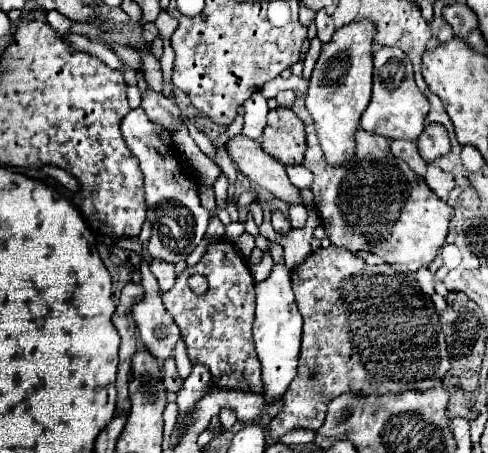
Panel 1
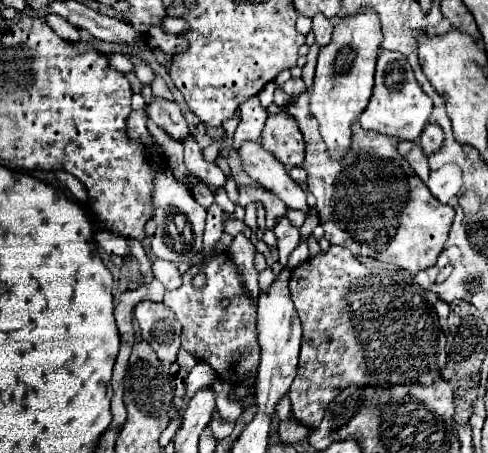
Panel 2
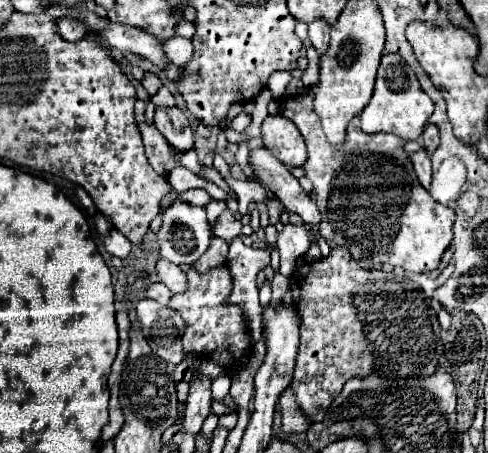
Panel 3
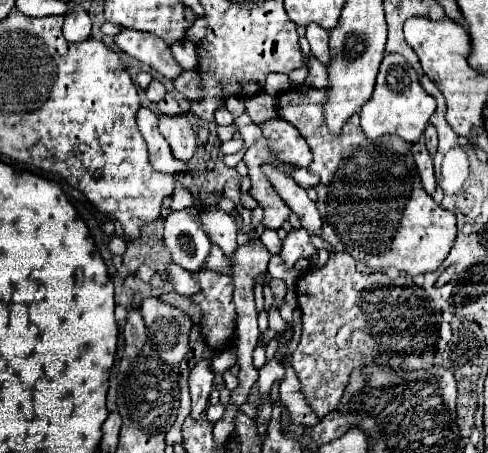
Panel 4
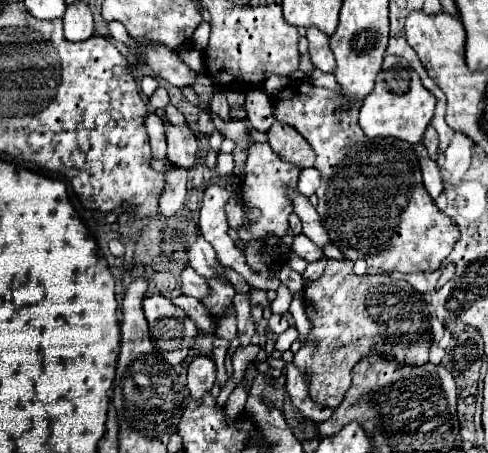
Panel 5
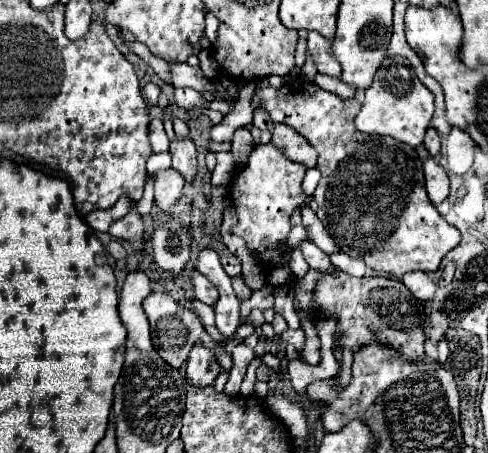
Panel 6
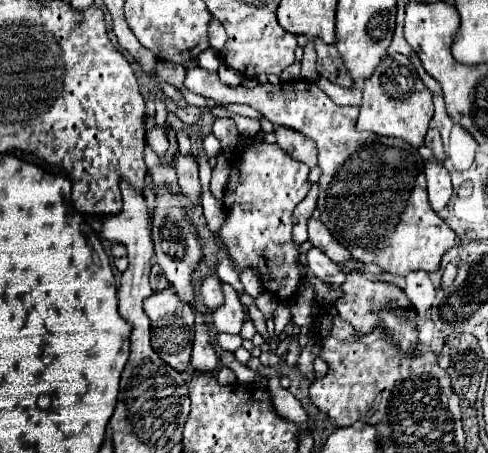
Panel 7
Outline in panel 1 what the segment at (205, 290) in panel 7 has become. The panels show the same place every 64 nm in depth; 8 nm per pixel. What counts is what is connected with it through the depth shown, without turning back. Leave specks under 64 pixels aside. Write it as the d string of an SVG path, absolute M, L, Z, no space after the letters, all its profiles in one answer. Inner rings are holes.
M152 260L150 270L156 276L162 292L166 292L166 290L170 290L174 286L174 282L176 282L176 270L174 270L172 264L162 262L162 260Z

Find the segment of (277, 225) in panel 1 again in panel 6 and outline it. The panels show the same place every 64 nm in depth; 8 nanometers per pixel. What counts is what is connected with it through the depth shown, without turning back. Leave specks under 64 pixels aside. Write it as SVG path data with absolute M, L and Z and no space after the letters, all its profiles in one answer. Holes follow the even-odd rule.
M306 240L306 242L300 244L300 248L302 248L304 258L306 258L306 262L308 262L308 266L312 270L318 270L320 274L332 274L334 272L334 266L332 266L330 258L316 244L312 244L310 240Z

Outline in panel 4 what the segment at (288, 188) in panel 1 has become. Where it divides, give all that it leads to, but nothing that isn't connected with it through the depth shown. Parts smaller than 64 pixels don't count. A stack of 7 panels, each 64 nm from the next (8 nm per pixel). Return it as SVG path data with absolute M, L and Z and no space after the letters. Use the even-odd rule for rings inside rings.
M266 164L264 166L266 176L270 178L270 182L274 184L276 192L280 194L280 198L288 204L288 208L300 218L302 226L314 234L314 236L322 236L322 218L318 214L316 204L306 196L306 192L288 176L284 176L276 166Z

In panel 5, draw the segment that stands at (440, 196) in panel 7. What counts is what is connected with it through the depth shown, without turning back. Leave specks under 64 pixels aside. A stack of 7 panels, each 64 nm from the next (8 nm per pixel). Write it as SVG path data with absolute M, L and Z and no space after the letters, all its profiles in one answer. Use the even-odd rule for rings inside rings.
M416 144L414 146L418 158L420 158L420 168L422 168L422 176L424 176L424 186L428 190L428 194L432 196L432 200L436 200L442 192L444 192L444 182L442 182L442 174L440 168L436 164L436 160L432 160L424 148L424 144Z

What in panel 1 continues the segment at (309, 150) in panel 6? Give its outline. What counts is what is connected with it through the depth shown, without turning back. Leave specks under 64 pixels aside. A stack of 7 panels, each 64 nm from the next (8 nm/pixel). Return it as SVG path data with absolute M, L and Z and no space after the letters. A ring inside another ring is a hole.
M290 108L268 112L268 124L262 134L262 148L284 166L302 164L306 152L306 134L302 120Z

